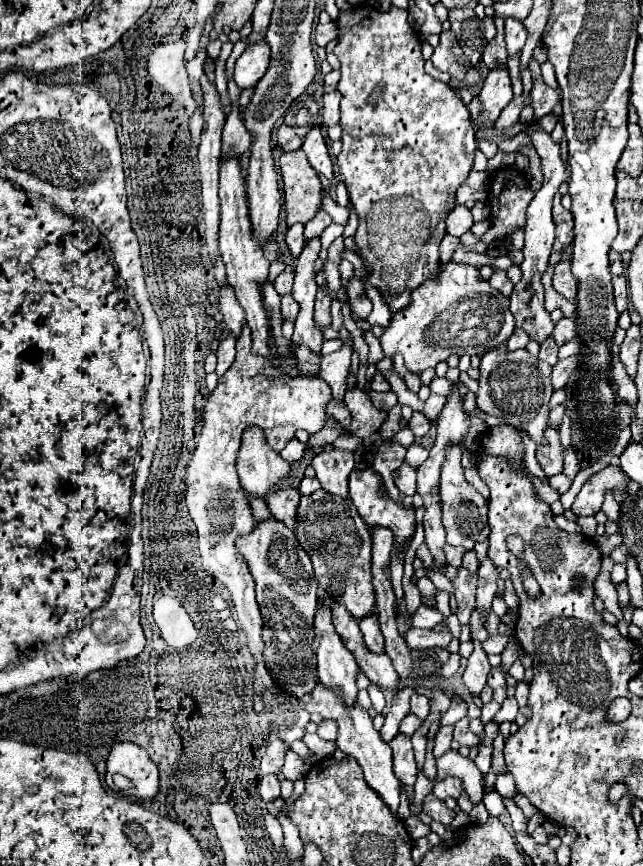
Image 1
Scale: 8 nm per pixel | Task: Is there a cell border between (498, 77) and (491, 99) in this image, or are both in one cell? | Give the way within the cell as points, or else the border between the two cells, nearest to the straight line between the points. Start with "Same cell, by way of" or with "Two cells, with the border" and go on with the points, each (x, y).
Same cell, by way of (491, 84)

